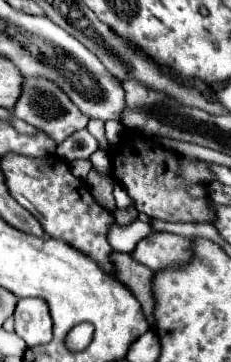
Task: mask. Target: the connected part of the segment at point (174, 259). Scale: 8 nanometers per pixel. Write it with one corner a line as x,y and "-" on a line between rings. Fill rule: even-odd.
153,231
135,245
131,257
141,265
149,267
151,271
159,271
187,263
191,259
191,251
189,241
185,237

